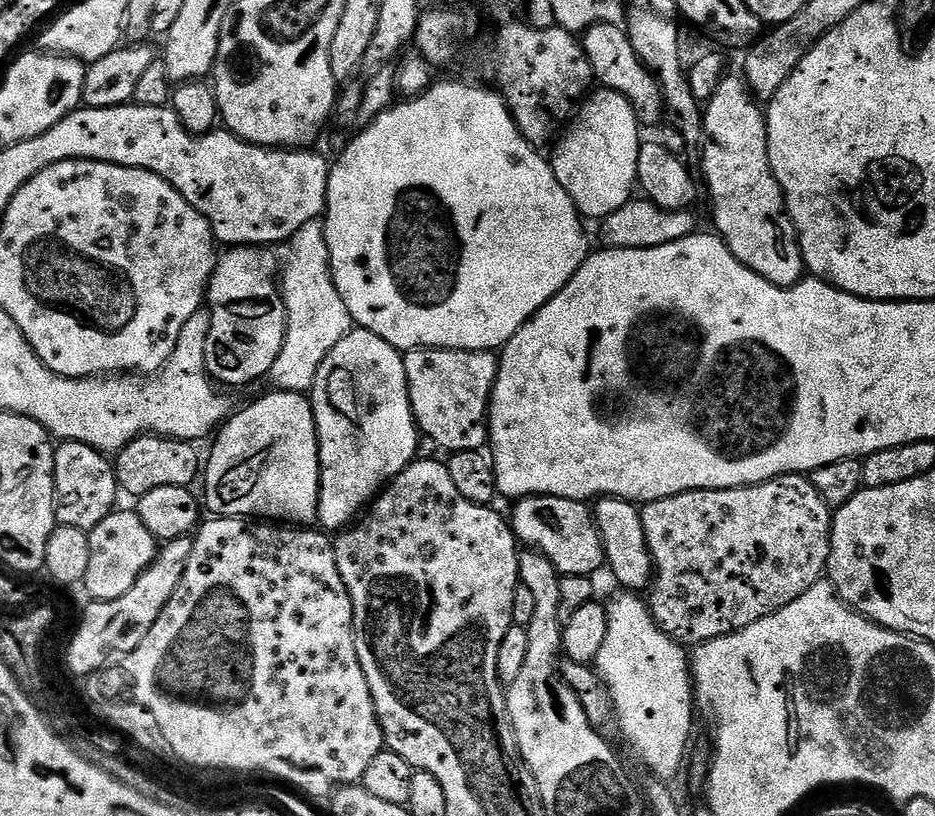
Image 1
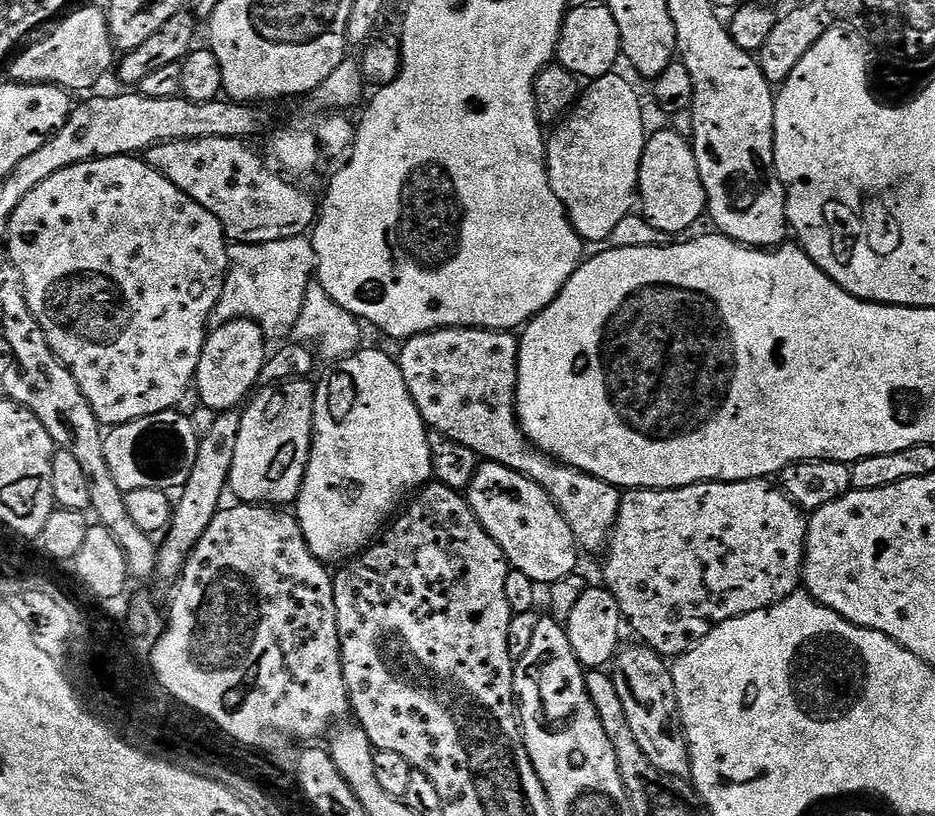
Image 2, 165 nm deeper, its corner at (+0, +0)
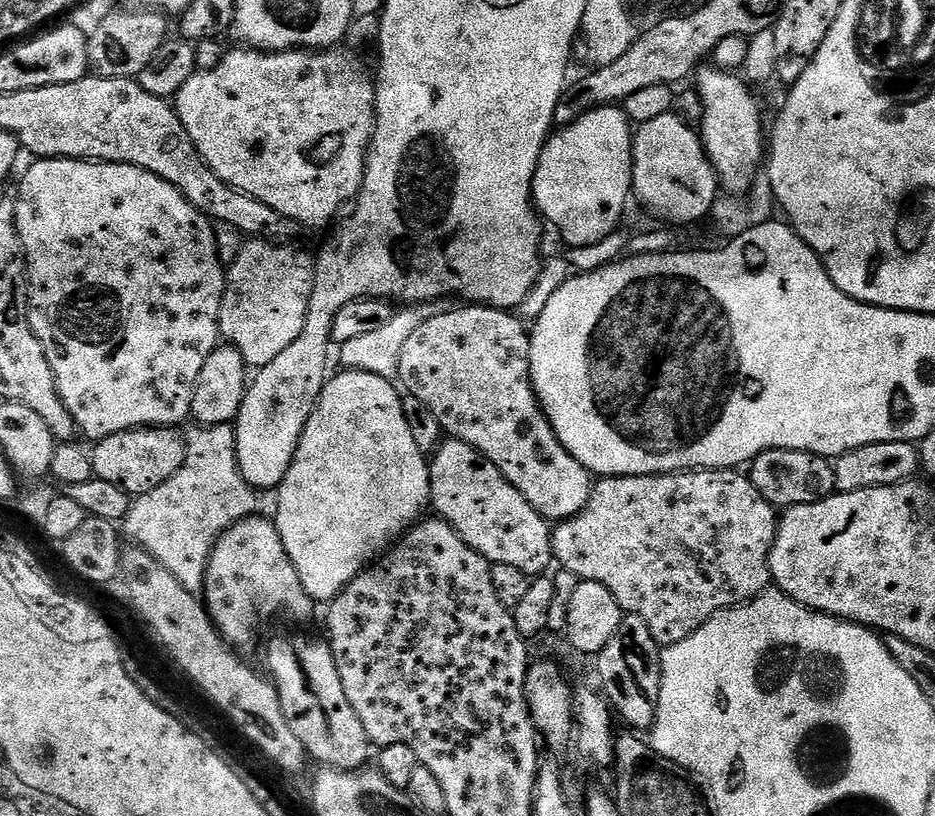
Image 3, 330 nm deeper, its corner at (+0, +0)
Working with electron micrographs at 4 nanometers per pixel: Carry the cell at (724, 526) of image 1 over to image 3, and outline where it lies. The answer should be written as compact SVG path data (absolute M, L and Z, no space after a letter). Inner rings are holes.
M689 470L687 472L664 472L660 476L606 476L597 479L592 486L592 497L590 502L584 507L583 512L578 516L572 516L569 520L561 520L552 528L552 555L555 563L559 565L563 571L570 574L578 574L581 580L593 580L602 586L606 586L606 590L610 590L610 594L614 594L614 598L618 602L618 606L625 614L629 616L637 616L642 618L642 622L646 622L646 626L650 626L650 634L656 643L661 646L677 644L682 642L682 638L690 638L690 634L694 634L694 630L698 630L705 622L714 614L718 614L727 608L739 608L741 604L749 604L750 601L761 596L762 593L769 591L772 584L772 571L768 568L768 559L770 558L770 550L772 543L776 537L776 529L778 527L778 512L770 502L766 502L766 498L762 498L762 494L758 494L758 490L753 486L751 479L747 475L739 476L741 473L736 470Z

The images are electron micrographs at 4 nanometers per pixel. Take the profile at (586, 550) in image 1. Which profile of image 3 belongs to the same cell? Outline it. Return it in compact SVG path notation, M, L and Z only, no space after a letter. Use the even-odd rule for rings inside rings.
M445 439L440 447L436 449L430 460L432 470L432 499L431 507L436 507L435 515L441 520L445 520L450 526L454 526L454 530L465 542L470 545L478 554L482 554L492 564L505 564L506 566L518 566L518 570L522 570L529 576L535 578L549 571L548 567L553 567L554 557L552 555L552 528L549 521L538 514L538 510L534 510L534 506L530 506L530 502L526 502L526 498L522 498L522 494L518 494L518 490L514 490L514 486L510 486L510 482L506 482L506 478L498 470L498 466L494 466L494 462L490 462L482 454L478 454L478 450L474 450L466 442Z

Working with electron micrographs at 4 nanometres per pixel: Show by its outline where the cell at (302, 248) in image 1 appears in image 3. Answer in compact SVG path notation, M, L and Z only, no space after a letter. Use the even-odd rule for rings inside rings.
M259 238L247 243L226 272L220 334L225 341L238 342L245 365L259 370L270 366L274 358L284 356L302 334L316 266L311 255L307 256L300 248L291 248L291 243Z

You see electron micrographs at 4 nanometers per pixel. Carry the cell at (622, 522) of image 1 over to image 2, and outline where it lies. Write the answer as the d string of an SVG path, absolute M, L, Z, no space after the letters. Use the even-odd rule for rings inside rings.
M440 328L437 332L424 332L420 336L409 336L407 340L403 341L401 348L404 349L401 350L400 356L398 355L398 363L402 370L402 378L406 378L410 398L414 398L425 425L431 431L441 432L446 438L474 450L474 454L479 456L481 461L501 464L526 478L530 478L534 482L538 482L538 486L542 486L542 490L546 490L546 494L550 494L550 498L554 502L554 506L558 506L562 518L566 518L566 526L570 526L570 534L574 534L577 545L583 551L585 548L588 552L603 553L607 549L608 538L612 535L612 528L616 524L618 510L620 509L621 489L614 487L610 482L602 482L602 478L594 478L582 470L571 468L569 464L561 464L559 460L554 460L551 456L537 452L532 447L532 443L524 437L524 431L520 429L520 422L516 418L516 371L518 370L518 358L520 357L520 341L511 331L497 330L495 328Z

